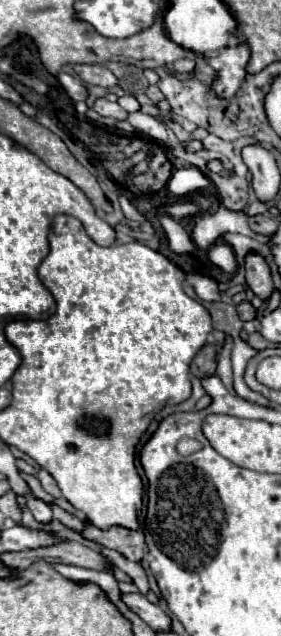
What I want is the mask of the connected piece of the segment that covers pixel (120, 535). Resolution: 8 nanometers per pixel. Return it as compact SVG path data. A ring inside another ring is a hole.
M90 524L82 534L106 548L114 548L114 550L122 552L128 560L142 560L144 554L148 552L144 532L140 532L140 530L134 532L134 530L128 530L122 526L110 528L110 530L100 530Z

